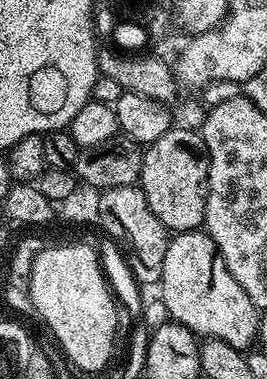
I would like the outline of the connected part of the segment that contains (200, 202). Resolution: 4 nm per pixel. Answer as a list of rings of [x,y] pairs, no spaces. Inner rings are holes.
[[[174,126],[159,141],[148,144],[141,157],[141,192],[147,197],[147,205],[151,205],[151,213],[163,221],[170,233],[196,231],[205,221],[205,195],[209,192],[209,157],[205,153],[203,140],[196,130]]]

